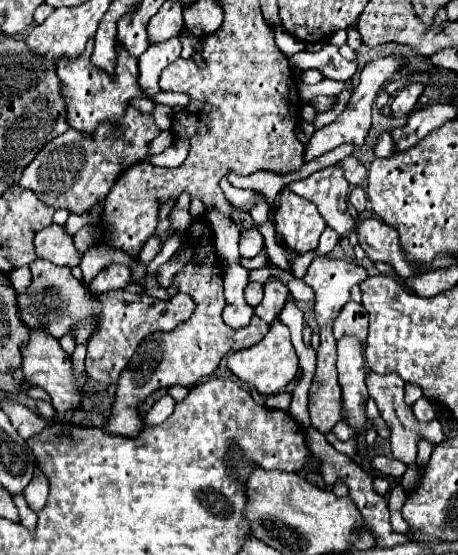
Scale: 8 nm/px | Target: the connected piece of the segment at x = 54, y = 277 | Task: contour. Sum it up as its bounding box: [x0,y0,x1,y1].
[17,259,101,345]

